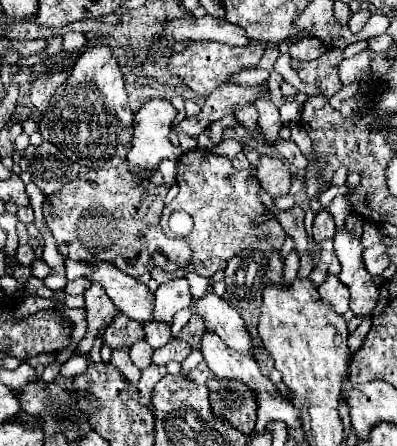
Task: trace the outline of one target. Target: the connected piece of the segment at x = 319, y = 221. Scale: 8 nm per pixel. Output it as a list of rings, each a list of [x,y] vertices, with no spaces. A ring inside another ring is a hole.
[[[322,209],[316,213],[314,217],[314,225],[312,225],[312,235],[314,239],[332,239],[336,233],[336,223],[330,211]]]

